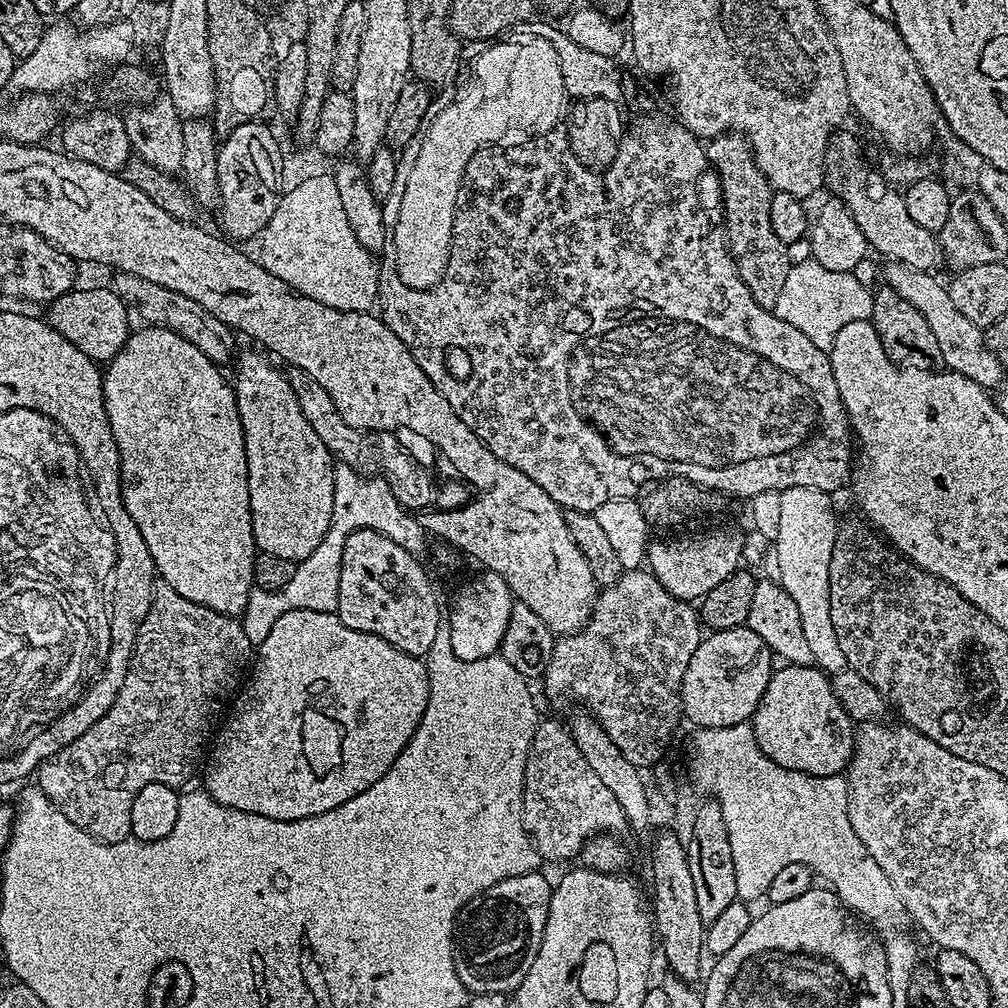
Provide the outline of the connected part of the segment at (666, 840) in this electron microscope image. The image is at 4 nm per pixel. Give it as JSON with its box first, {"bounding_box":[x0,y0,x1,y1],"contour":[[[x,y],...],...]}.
{"bounding_box":[651,834,706,983],"contour":[[[665,834],[652,844],[652,896],[651,907],[654,909],[654,932],[658,937],[658,948],[664,951],[664,956],[670,966],[669,971],[688,983],[695,983],[702,970],[702,956],[705,955],[706,925],[702,914],[698,914],[698,901],[694,895],[694,877],[690,875],[688,849],[679,835]]]}

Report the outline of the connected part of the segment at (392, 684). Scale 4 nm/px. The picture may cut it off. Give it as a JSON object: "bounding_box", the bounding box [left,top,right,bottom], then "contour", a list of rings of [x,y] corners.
{"bounding_box":[202,610,430,820],"contour":[[[290,610],[282,614],[282,618],[278,618],[278,622],[270,626],[270,634],[266,634],[266,642],[262,642],[255,649],[251,672],[252,677],[249,680],[247,677],[239,693],[240,705],[236,708],[236,716],[230,717],[228,721],[225,719],[215,733],[202,788],[214,798],[214,802],[222,806],[275,820],[301,820],[318,814],[326,814],[326,810],[334,810],[334,806],[342,806],[342,802],[374,786],[374,782],[378,782],[378,778],[382,778],[382,774],[386,774],[386,770],[394,766],[398,754],[402,754],[402,750],[408,745],[408,739],[414,734],[418,722],[422,722],[422,714],[430,698],[428,666],[421,657],[406,654],[374,634],[366,634],[362,630],[350,630],[335,612]]]}

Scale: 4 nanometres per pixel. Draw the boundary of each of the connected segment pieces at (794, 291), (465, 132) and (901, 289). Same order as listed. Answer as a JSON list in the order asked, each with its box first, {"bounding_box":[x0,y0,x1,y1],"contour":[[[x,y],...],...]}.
[{"bounding_box":[774,258,872,353],"contour":[[[811,258],[805,260],[805,264],[793,263],[786,274],[786,282],[782,286],[782,294],[778,294],[774,311],[782,322],[790,322],[794,330],[802,330],[814,346],[831,353],[834,338],[838,338],[838,330],[842,330],[842,326],[871,317],[872,292],[868,286],[858,282],[851,272],[826,270],[826,266]]]},{"bounding_box":[390,30,570,292],"contour":[[[528,30],[517,31],[513,37],[495,41],[485,47],[488,49],[477,58],[474,76],[469,78],[468,85],[440,113],[437,111],[427,121],[419,137],[418,156],[410,166],[406,182],[400,188],[403,197],[395,205],[396,225],[393,223],[390,228],[390,246],[404,254],[404,273],[408,285],[420,292],[435,289],[450,267],[456,195],[470,158],[483,148],[508,148],[512,144],[525,144],[527,140],[533,140],[543,132],[557,127],[564,116],[564,103],[569,103],[570,97],[564,89],[555,43]]]},{"bounding_box":[882,262,1006,390],"contour":[[[888,262],[883,265],[882,276],[884,280],[888,279],[885,280],[887,287],[898,290],[898,294],[906,298],[910,306],[915,306],[922,318],[926,318],[938,342],[938,350],[942,350],[942,364],[947,371],[962,374],[989,390],[995,389],[1005,379],[1006,370],[986,346],[984,328],[970,322],[966,314],[959,312],[958,306],[954,306],[954,301],[950,299],[947,287],[943,283],[939,284],[932,272],[914,270],[905,264]]]}]

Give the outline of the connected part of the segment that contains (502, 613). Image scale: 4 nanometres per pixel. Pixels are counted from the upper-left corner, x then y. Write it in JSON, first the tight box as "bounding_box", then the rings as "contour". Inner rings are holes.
{"bounding_box":[446,570,514,662],"contour":[[[487,570],[477,571],[473,580],[468,580],[456,592],[452,605],[446,608],[446,627],[450,634],[450,646],[460,660],[478,662],[493,659],[499,653],[500,643],[510,622],[510,610],[514,603],[512,591]]]}

